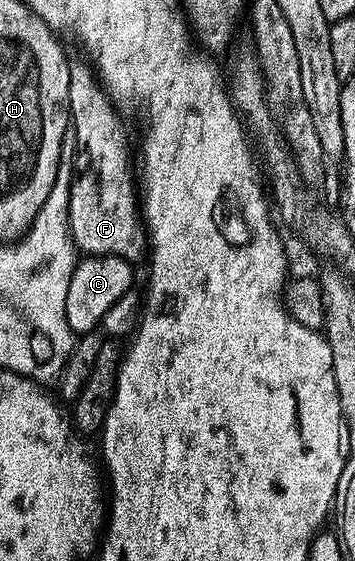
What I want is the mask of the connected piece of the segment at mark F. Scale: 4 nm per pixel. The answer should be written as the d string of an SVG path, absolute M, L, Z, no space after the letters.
M72 61L67 67L73 138L75 134L75 175L69 196L71 238L76 251L84 255L115 254L126 262L138 264L148 253L149 239L137 205L137 178L132 167L131 170L127 167L127 157L131 154L127 130L94 69L84 62Z

